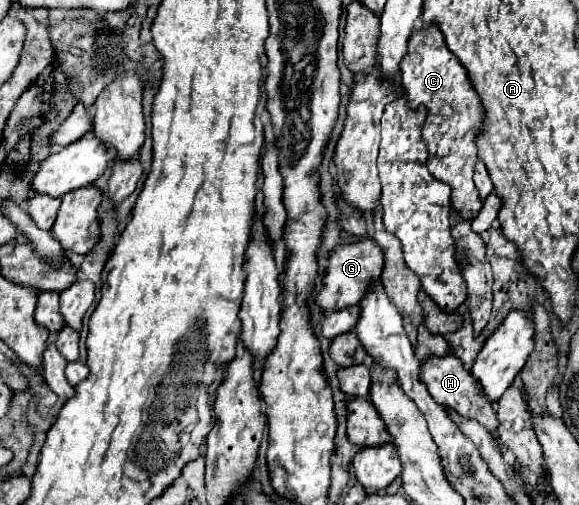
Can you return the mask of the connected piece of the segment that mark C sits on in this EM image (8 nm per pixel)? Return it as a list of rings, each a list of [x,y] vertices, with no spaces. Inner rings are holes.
[[[437,24],[419,28],[409,38],[409,48],[401,60],[403,88],[407,105],[412,110],[421,105],[427,107],[429,114],[423,126],[423,140],[429,150],[427,168],[439,180],[453,188],[451,204],[461,216],[475,216],[481,208],[479,192],[473,184],[473,172],[477,162],[477,134],[483,126],[483,106],[473,90],[465,68],[445,46],[445,38]]]

